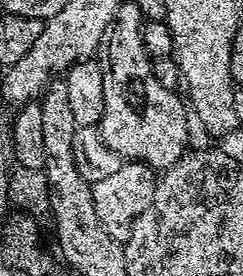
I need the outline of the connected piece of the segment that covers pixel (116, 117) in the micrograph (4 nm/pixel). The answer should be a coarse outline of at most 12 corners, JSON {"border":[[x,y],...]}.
{"border":[[124,67],[104,80],[104,144],[169,170],[191,145],[188,106]]}

